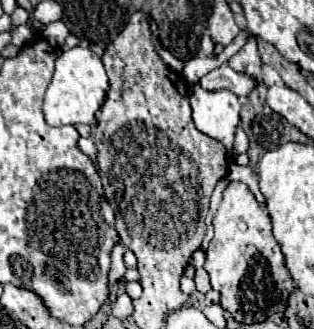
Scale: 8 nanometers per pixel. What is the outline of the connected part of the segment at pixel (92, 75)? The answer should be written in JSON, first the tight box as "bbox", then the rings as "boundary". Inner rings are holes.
{"bbox":[44,46,110,126],"boundary":[[[76,46],[72,50],[62,52],[56,58],[56,68],[52,82],[44,96],[44,118],[50,126],[62,126],[62,124],[88,124],[92,126],[96,122],[96,114],[102,108],[102,102],[106,100],[106,92],[110,88],[108,76],[104,72],[100,56],[96,56],[90,48]]]}

